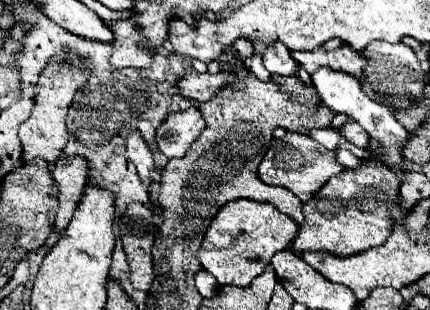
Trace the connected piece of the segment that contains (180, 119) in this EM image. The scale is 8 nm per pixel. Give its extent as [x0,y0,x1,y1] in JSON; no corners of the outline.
[157,107,205,159]

